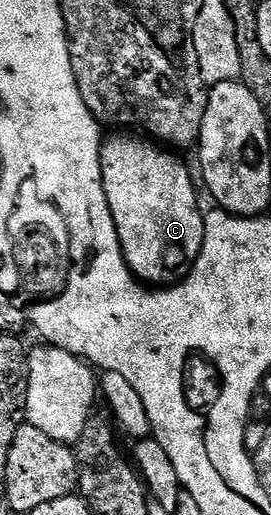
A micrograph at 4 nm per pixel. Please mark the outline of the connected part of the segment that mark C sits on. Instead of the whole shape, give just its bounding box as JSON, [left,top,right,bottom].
[100,134,204,286]

